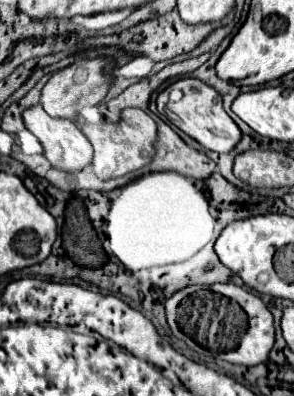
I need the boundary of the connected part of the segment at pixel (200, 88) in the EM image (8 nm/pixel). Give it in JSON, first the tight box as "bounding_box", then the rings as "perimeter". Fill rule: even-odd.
{"bounding_box":[156,79,240,153],"perimeter":[[[180,79],[172,83],[168,89],[164,89],[156,100],[157,109],[180,131],[184,131],[188,137],[196,139],[202,147],[216,151],[216,153],[228,153],[234,149],[234,145],[240,141],[240,129],[236,123],[228,117],[228,113],[222,109],[222,95],[214,91],[210,85],[198,81],[198,79]]]}

